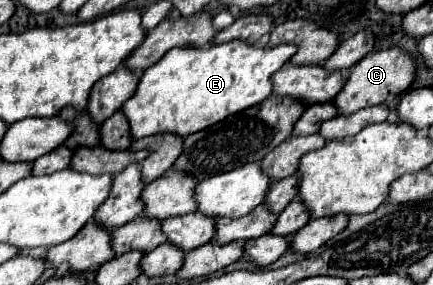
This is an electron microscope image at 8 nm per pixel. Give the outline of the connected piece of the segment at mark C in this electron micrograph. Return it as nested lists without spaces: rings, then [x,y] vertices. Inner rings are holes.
[[[385,49],[377,53],[365,55],[359,63],[351,67],[351,75],[347,77],[343,89],[331,101],[337,109],[337,115],[351,115],[363,107],[381,105],[387,97],[399,95],[411,87],[415,79],[415,63],[413,57],[401,49]]]

